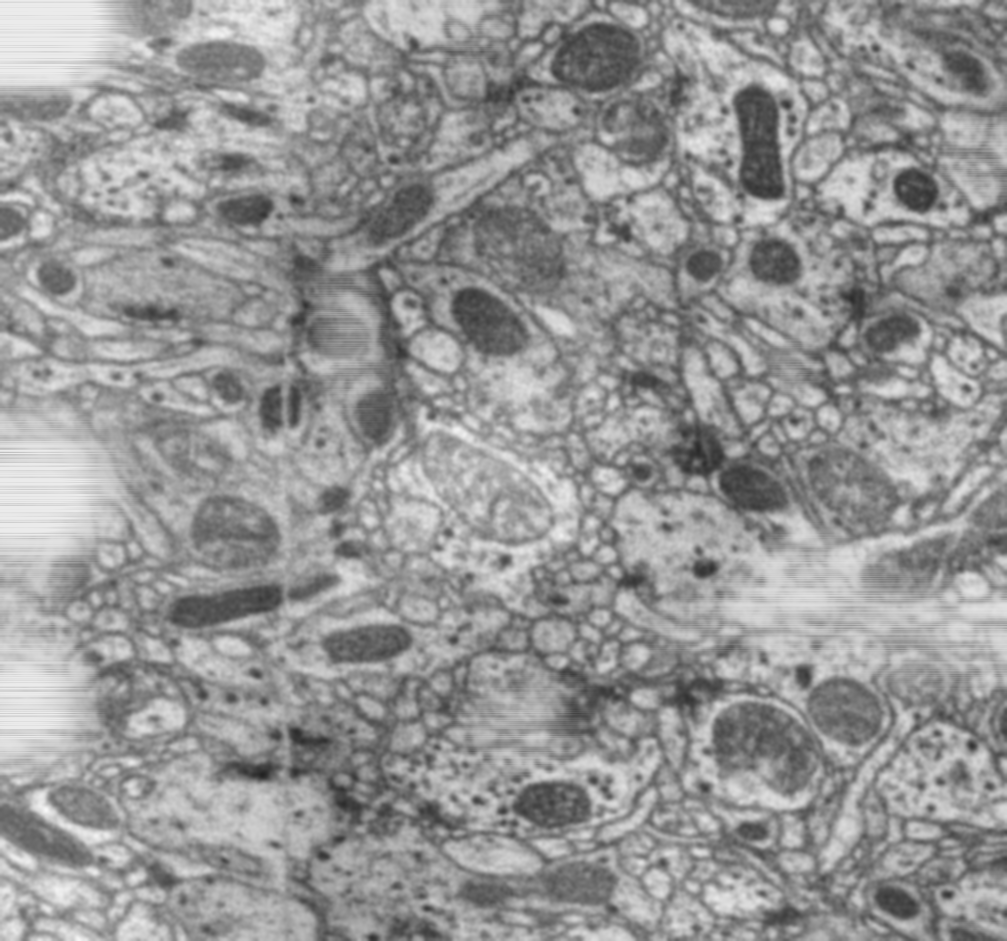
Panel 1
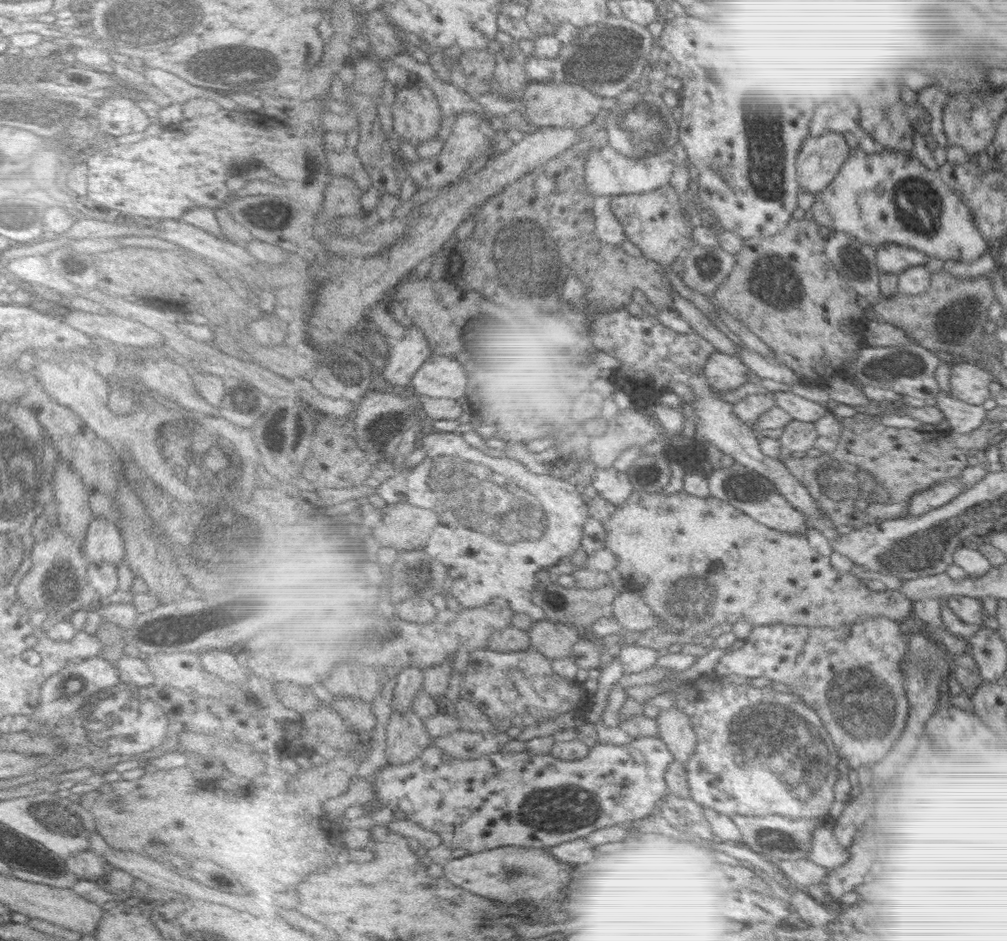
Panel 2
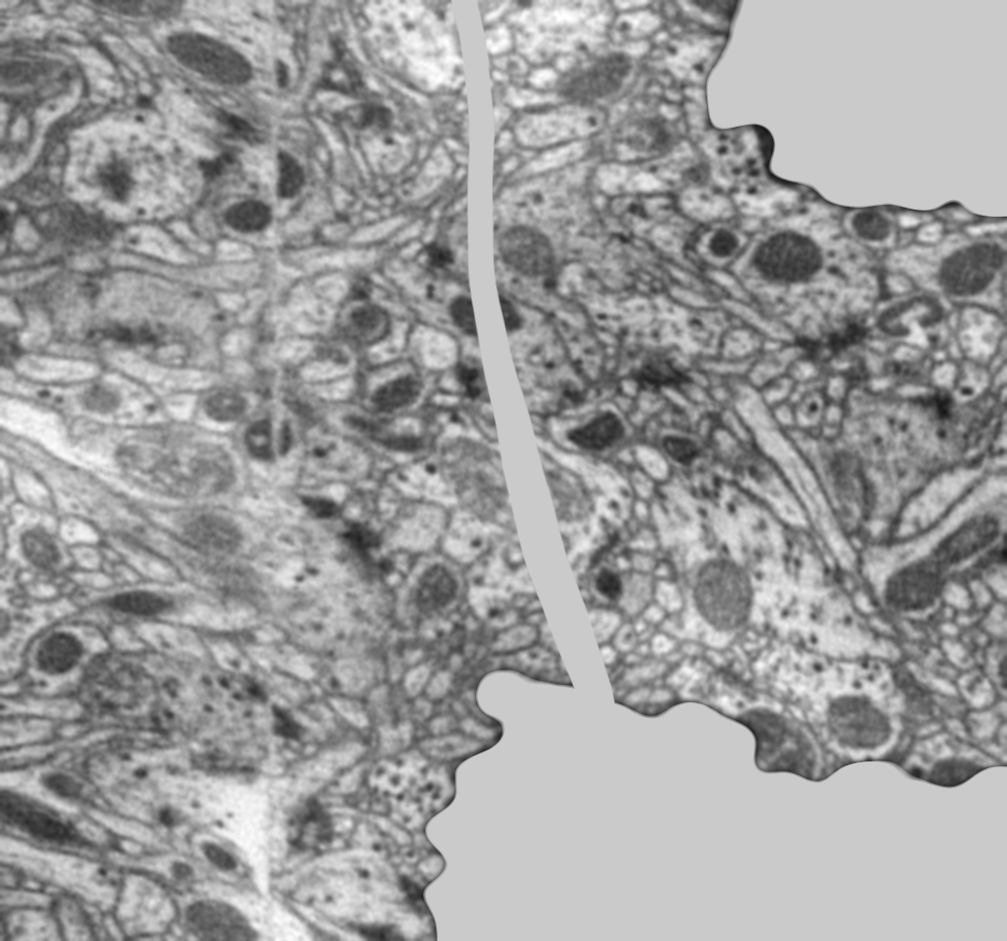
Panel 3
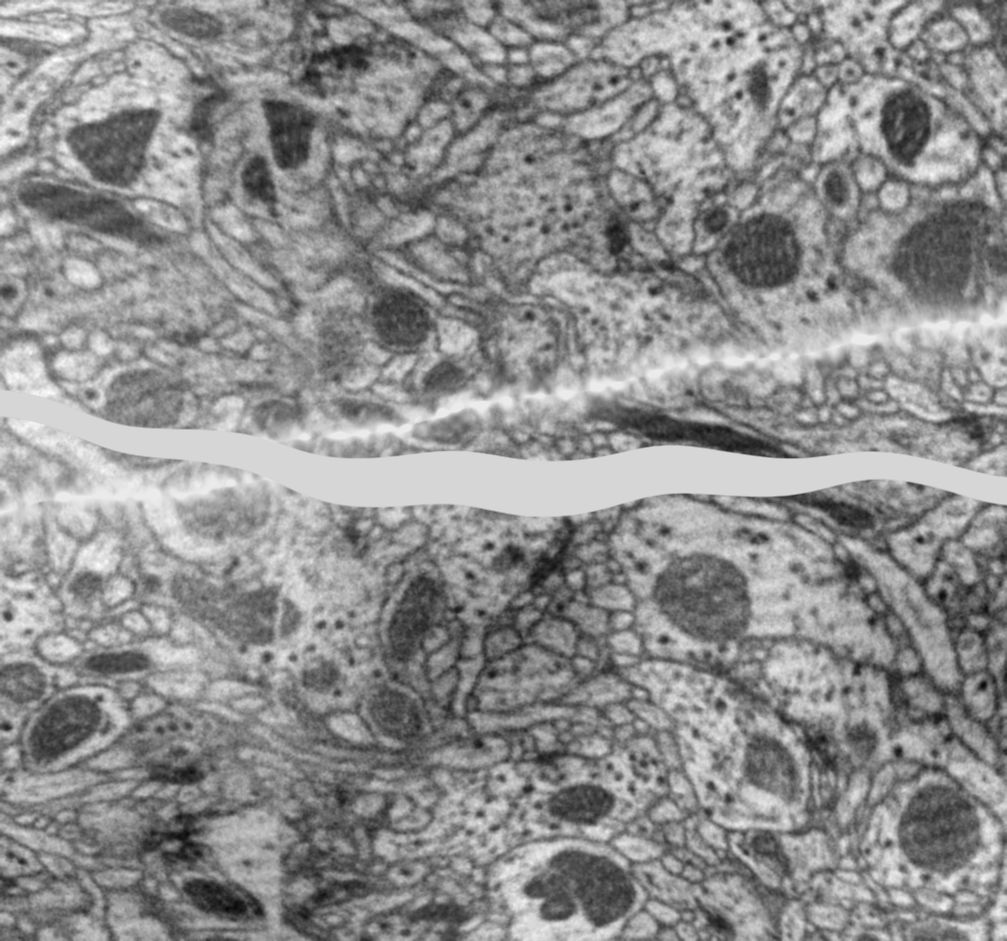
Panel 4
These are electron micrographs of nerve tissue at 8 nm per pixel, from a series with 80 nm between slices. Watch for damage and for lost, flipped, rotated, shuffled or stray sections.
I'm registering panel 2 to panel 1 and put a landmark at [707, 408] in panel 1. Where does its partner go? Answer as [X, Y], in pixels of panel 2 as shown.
[704, 414]

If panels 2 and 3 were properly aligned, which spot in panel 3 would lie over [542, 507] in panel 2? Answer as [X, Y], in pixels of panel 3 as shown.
[586, 482]

